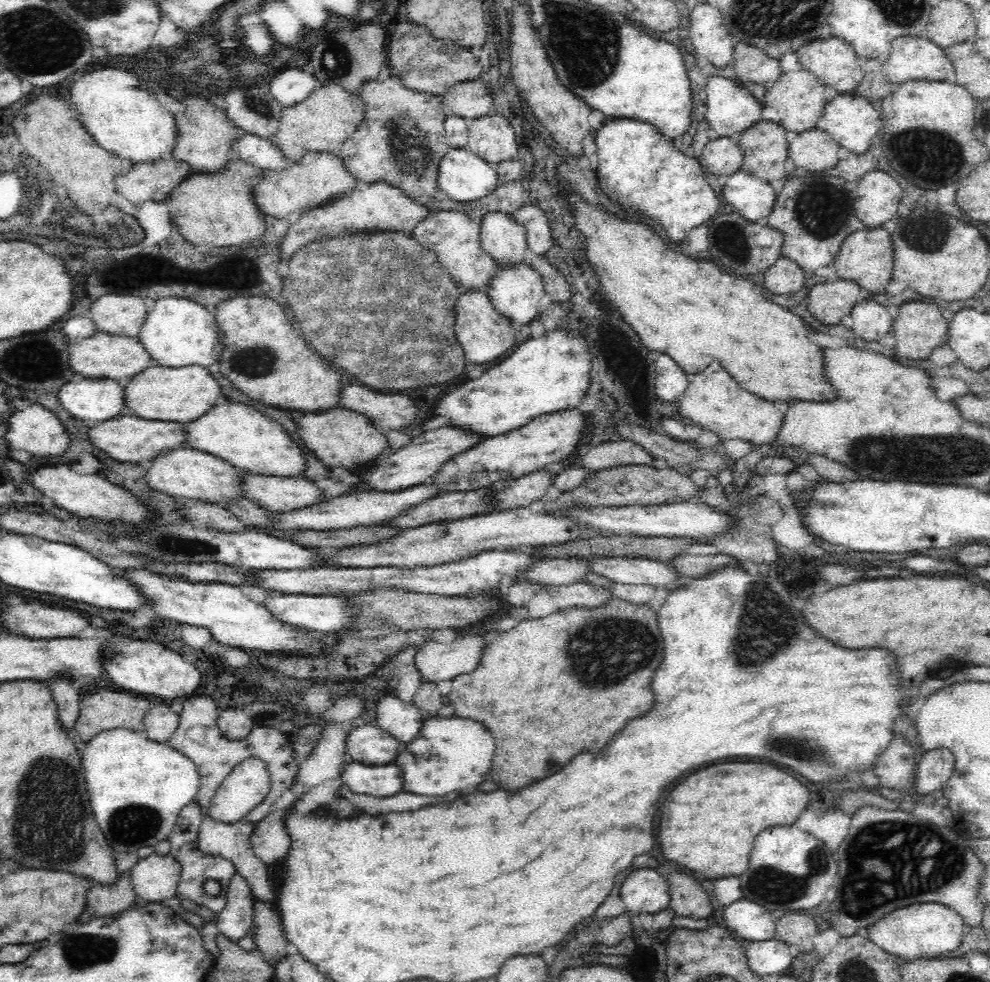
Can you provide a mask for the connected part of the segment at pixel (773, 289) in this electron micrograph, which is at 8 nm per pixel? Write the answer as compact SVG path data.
M780 257L763 274L763 285L770 294L789 296L796 294L804 286L807 274L794 262L786 257Z

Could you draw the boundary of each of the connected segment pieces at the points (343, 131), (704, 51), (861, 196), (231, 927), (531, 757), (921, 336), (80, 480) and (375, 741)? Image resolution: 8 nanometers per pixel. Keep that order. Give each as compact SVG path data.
M317 84L304 102L283 108L276 132L269 139L282 151L290 164L296 164L306 152L332 152L339 156L342 142L348 140L352 132L356 132L356 126L364 120L364 112L365 104L358 93L350 93L339 84Z
M698 3L690 11L688 30L696 52L716 68L726 68L733 62L733 44L718 7Z
M868 172L855 187L855 215L865 228L882 227L885 222L892 220L896 214L897 206L902 200L902 188L898 182L888 176L886 172Z
M238 872L232 878L226 892L225 908L219 912L215 923L219 933L231 942L238 943L252 929L255 899L246 880L238 875Z
M613 597L606 604L597 605L596 608L574 606L568 610L558 610L544 618L527 618L526 622L520 621L514 628L510 628L506 632L496 633L491 637L490 644L486 645L478 666L473 669L473 672L462 673L451 680L451 693L446 700L454 707L453 716L468 716L470 720L480 720L480 724L484 724L488 728L488 732L492 732L492 736L496 740L496 754L494 754L490 778L500 788L504 788L508 792L516 792L516 788L524 788L524 786L532 784L532 780L542 780L544 776L556 774L560 768L564 768L564 764L568 764L568 760L572 760L572 756L576 756L576 752L584 752L584 748L588 748L588 752L600 752L600 748L604 748L604 744L610 740L610 736L616 734L614 730L624 728L624 724L628 724L628 720L634 720L636 716L644 716L654 704L650 678L656 672L656 668L660 666L662 654L664 654L663 636L657 623L657 614L646 604L632 604Z
M908 300L899 306L899 315L893 319L891 333L896 340L895 351L898 356L910 360L926 360L934 348L948 342L948 320L942 317L942 310L935 303Z
M68 465L43 466L36 472L32 472L30 482L48 500L52 500L54 504L58 504L60 508L64 508L68 512L78 514L80 518L95 518L104 522L116 522L120 525L138 527L150 516L150 510L143 505L142 501L139 500L138 503L136 497L130 491L108 481L104 475L80 475L70 469Z
M364 724L354 727L346 737L348 759L366 765L386 765L396 760L402 744L378 726Z

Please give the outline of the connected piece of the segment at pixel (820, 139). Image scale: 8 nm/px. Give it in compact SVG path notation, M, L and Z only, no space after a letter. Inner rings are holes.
M822 128L797 133L789 143L788 156L799 170L818 172L834 168L839 161L836 153L839 145Z

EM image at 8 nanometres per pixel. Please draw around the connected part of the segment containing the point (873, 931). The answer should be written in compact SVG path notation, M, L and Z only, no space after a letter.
M939 903L909 905L889 912L863 933L874 945L908 962L918 958L938 958L956 951L962 944L964 921L952 908Z

